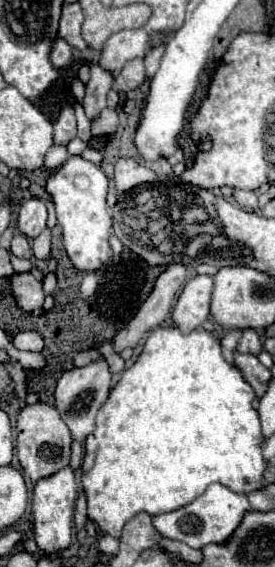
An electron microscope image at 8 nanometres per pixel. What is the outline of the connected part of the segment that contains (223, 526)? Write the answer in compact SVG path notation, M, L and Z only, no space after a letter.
M214 483L206 489L204 495L200 495L190 505L184 505L176 511L170 511L170 513L156 515L154 527L162 533L162 537L184 541L186 545L190 545L194 549L202 549L210 543L216 543L216 545L228 543L228 539L234 535L234 531L238 529L238 525L242 523L242 519L248 511L250 511L250 503L248 503L246 495L234 493L228 487Z

